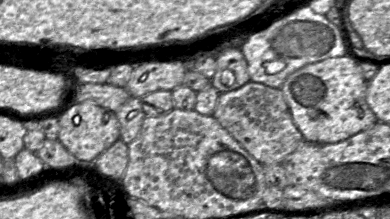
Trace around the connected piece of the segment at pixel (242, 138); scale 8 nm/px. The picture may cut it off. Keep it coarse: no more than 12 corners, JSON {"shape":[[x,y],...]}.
{"shape":[[249,81],[213,117],[262,165],[305,141],[281,89]]}

